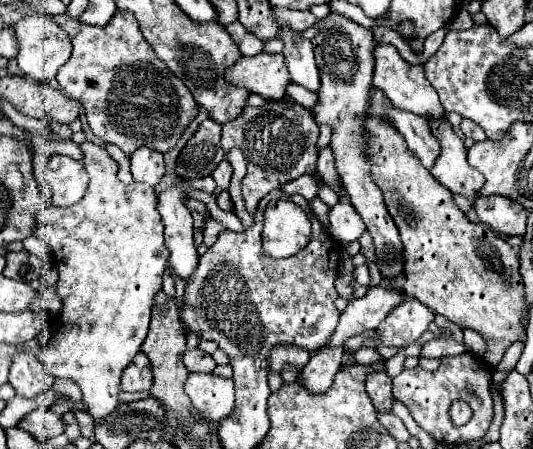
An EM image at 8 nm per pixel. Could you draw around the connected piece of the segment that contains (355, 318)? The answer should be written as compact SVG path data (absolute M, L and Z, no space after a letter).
M381 284L371 286L363 298L355 298L349 302L347 310L341 314L337 330L333 332L333 338L329 338L325 346L339 348L345 344L347 338L377 328L403 298L405 296L401 292L389 290Z

